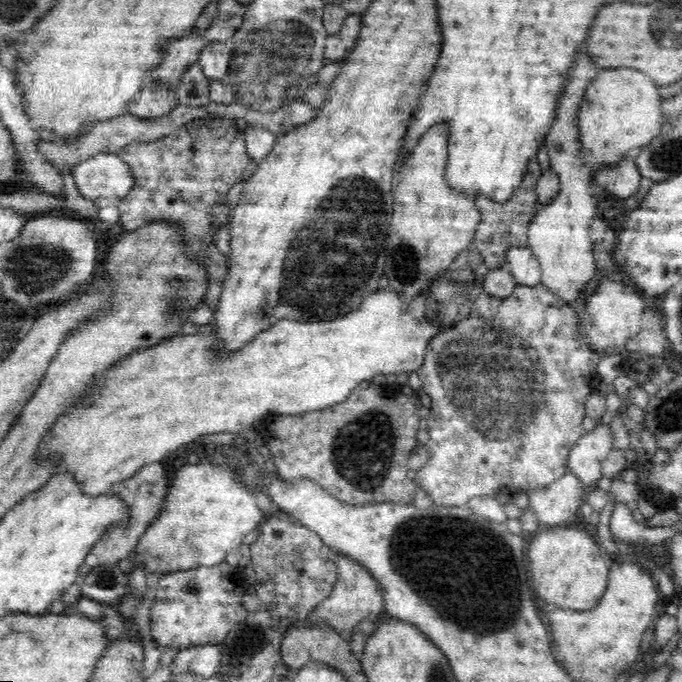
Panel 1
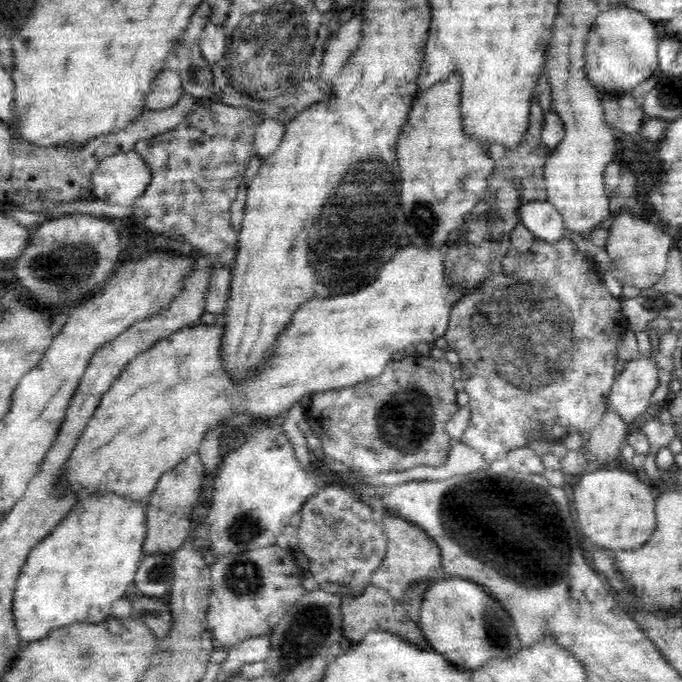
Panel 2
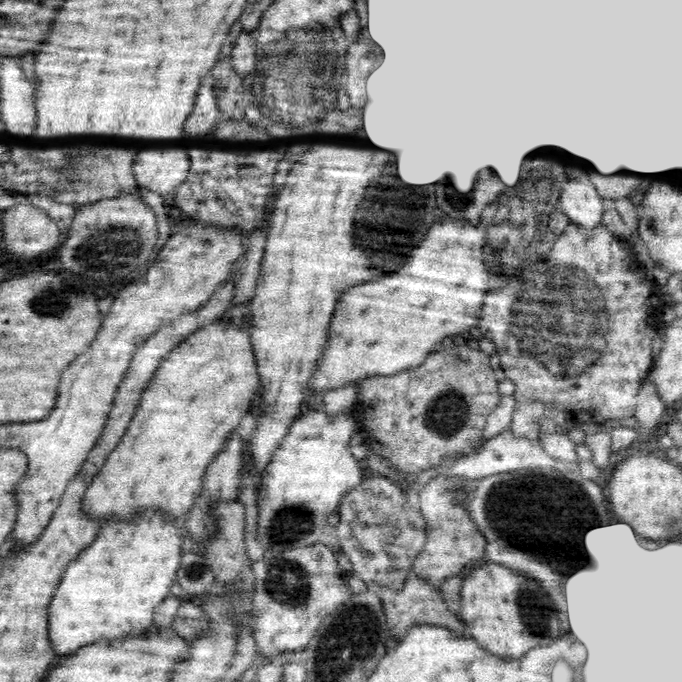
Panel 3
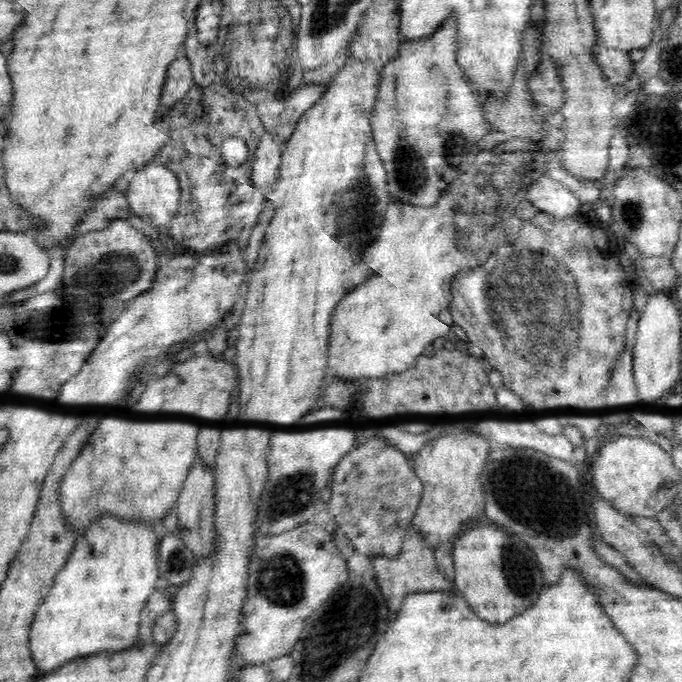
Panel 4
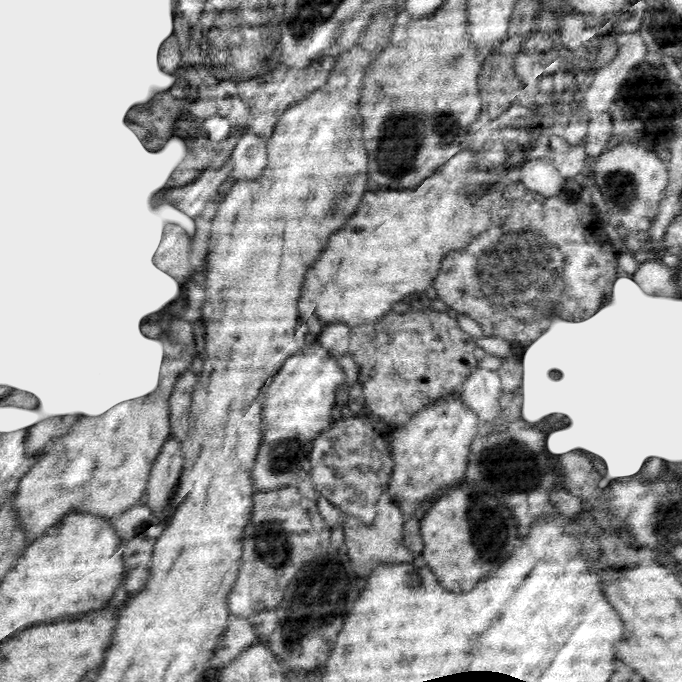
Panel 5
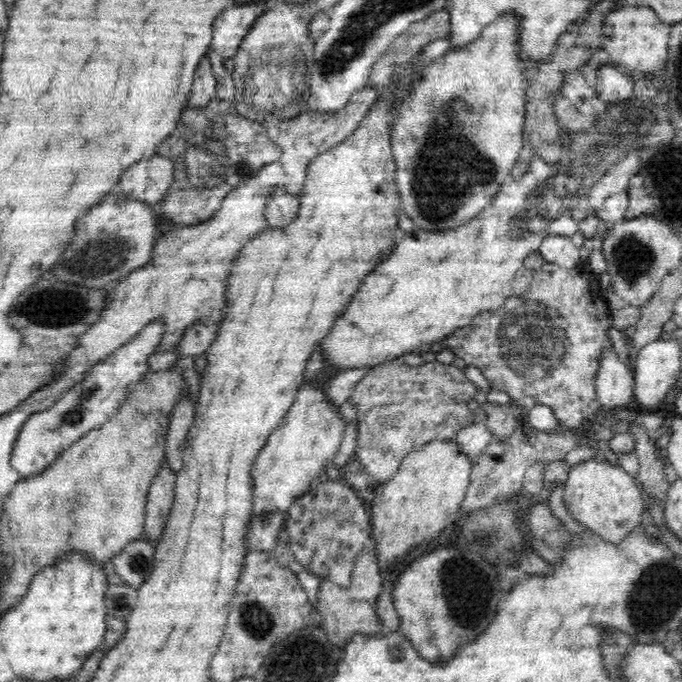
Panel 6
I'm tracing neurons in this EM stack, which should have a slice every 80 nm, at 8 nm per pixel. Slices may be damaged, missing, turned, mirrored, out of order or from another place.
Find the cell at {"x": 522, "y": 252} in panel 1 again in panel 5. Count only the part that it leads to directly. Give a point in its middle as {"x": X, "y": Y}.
{"x": 540, "y": 176}

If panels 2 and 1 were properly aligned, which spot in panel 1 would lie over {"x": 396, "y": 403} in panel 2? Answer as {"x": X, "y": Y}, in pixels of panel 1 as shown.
{"x": 360, "y": 435}

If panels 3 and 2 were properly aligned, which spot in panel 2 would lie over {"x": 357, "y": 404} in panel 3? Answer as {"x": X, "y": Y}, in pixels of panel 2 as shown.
{"x": 318, "y": 412}

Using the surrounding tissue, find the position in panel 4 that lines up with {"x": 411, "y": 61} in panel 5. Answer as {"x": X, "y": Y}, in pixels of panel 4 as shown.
{"x": 411, "y": 76}

